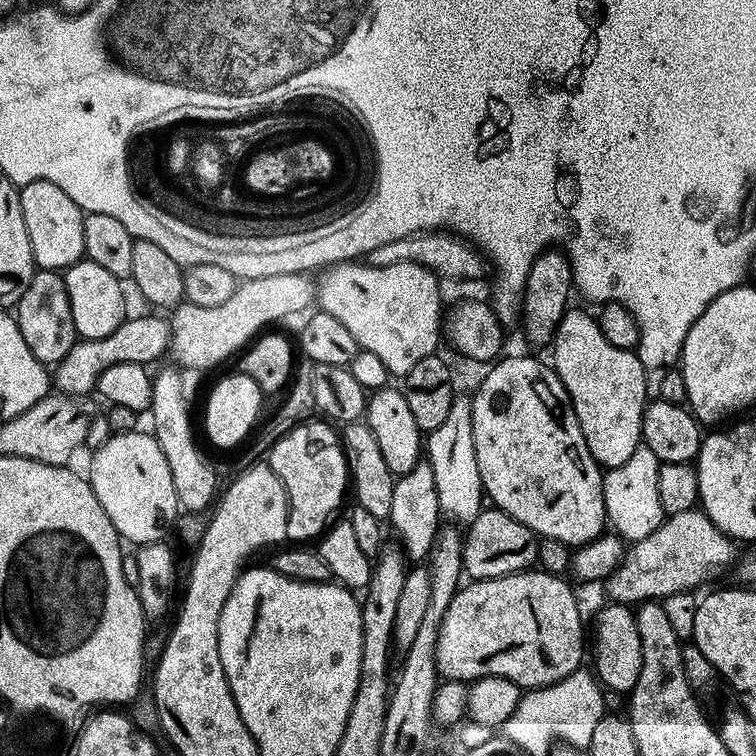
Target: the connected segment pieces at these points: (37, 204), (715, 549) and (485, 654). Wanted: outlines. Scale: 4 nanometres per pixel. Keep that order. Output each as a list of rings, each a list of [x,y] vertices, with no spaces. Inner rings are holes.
[[[45,180],[25,184],[19,189],[19,193],[22,218],[26,222],[26,234],[30,238],[30,250],[32,257],[36,259],[37,269],[65,270],[72,264],[85,259],[83,224],[86,212],[76,205],[74,198],[70,198],[70,194],[66,194],[66,190],[58,190],[58,186],[54,186],[54,182]]]
[[[691,508],[682,514],[668,516],[646,538],[635,541],[625,551],[623,560],[603,581],[607,599],[613,604],[639,606],[645,602],[660,602],[679,592],[691,593],[692,588],[733,567],[738,560],[737,545],[703,510]]]
[[[525,570],[512,576],[472,580],[466,584],[450,602],[437,634],[436,670],[445,681],[471,682],[484,676],[497,676],[510,678],[522,690],[531,690],[550,687],[585,663],[584,620],[580,617],[580,604],[572,593],[573,585],[563,575],[547,570]]]

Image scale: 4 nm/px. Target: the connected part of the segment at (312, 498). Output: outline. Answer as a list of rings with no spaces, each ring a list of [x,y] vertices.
[[[305,421],[292,428],[274,444],[266,457],[268,467],[287,492],[287,541],[296,544],[317,539],[325,531],[328,518],[339,506],[344,492],[347,493],[350,480],[343,445],[335,435],[314,434],[314,425],[313,421]]]

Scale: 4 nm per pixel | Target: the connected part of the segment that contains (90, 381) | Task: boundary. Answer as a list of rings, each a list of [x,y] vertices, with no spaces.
[[[133,316],[127,317],[121,325],[112,332],[108,337],[100,340],[86,340],[81,339],[76,342],[71,350],[67,352],[66,358],[62,358],[54,368],[54,388],[57,393],[70,396],[73,398],[87,397],[87,392],[90,393],[95,389],[96,382],[100,377],[102,370],[106,370],[114,364],[121,364],[122,362],[130,362],[131,364],[142,364],[145,366],[152,366],[156,358],[163,353],[167,353],[170,345],[170,323],[163,317],[152,316]]]

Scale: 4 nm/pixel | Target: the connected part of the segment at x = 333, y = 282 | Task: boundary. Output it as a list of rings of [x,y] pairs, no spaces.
[[[408,261],[388,266],[341,262],[331,265],[324,274],[315,289],[319,311],[334,314],[354,334],[360,350],[378,354],[389,377],[403,378],[422,358],[439,349],[436,347],[440,340],[442,344],[442,284],[435,272]]]

